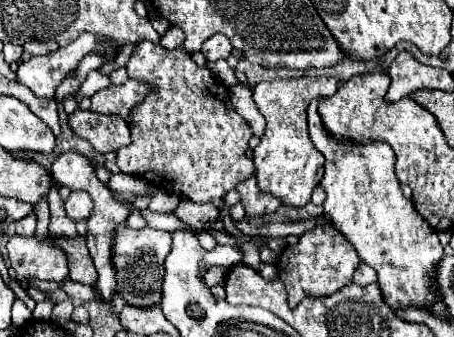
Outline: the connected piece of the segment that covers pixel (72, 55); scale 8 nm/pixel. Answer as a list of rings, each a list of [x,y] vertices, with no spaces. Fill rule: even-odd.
[[[82,32],[74,42],[70,42],[68,46],[64,48],[58,48],[56,52],[52,54],[46,54],[46,56],[34,56],[30,58],[28,62],[22,62],[19,64],[16,71],[18,82],[24,84],[26,88],[30,88],[34,92],[34,96],[38,98],[54,98],[56,94],[56,88],[58,84],[72,72],[76,70],[76,66],[80,64],[82,58],[86,58],[88,54],[100,54],[104,58],[104,62],[112,62],[116,56],[118,56],[118,46],[114,40],[110,40],[108,36],[96,36],[92,32]]]

